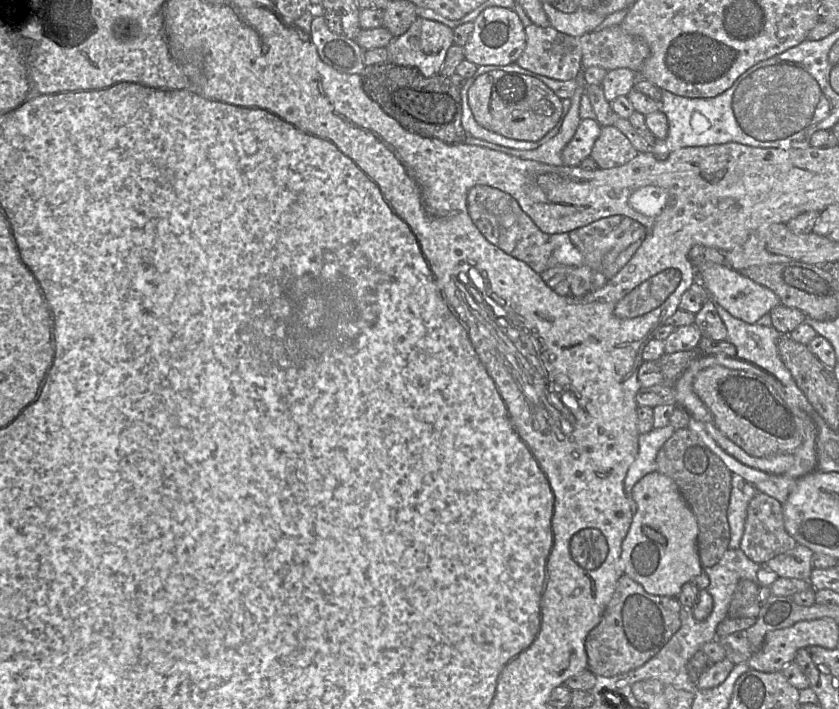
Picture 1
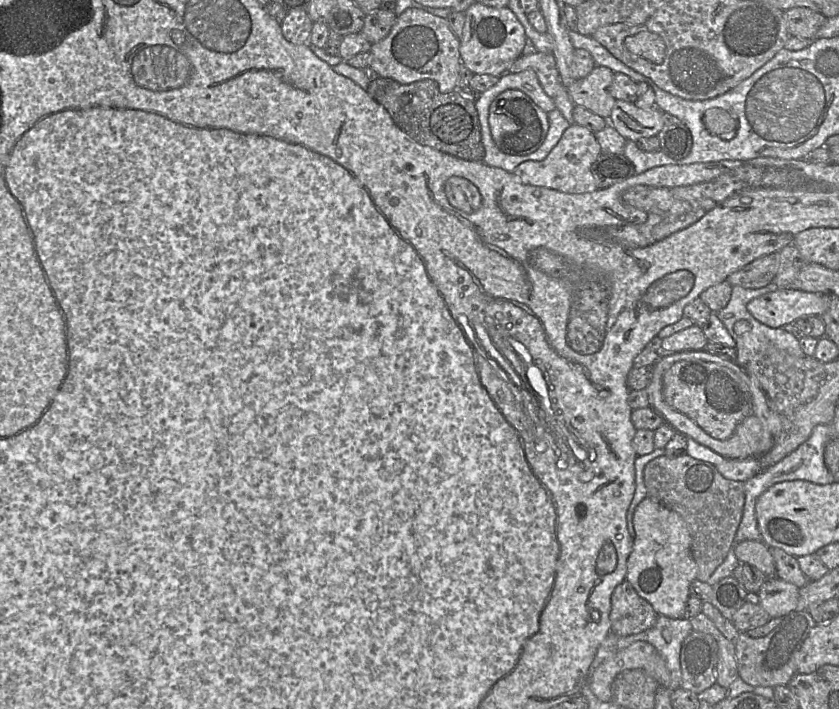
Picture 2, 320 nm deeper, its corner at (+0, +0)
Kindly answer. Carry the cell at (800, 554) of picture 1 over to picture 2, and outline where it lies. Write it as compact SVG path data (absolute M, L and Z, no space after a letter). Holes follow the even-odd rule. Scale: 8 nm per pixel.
M769 577L759 590L760 605L771 618L783 617L798 607L800 588L779 577Z

